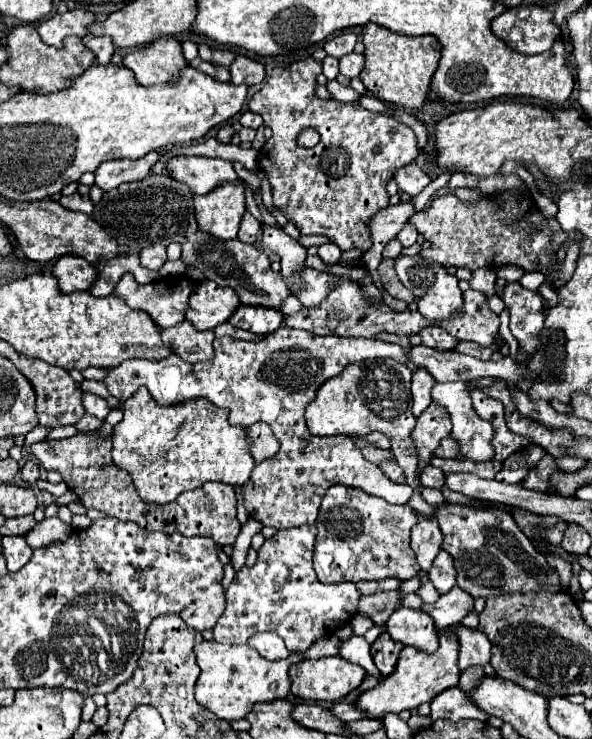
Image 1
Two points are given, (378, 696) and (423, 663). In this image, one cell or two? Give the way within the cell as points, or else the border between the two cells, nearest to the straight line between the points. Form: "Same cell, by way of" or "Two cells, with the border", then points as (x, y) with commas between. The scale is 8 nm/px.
Same cell, by way of (406, 683)

